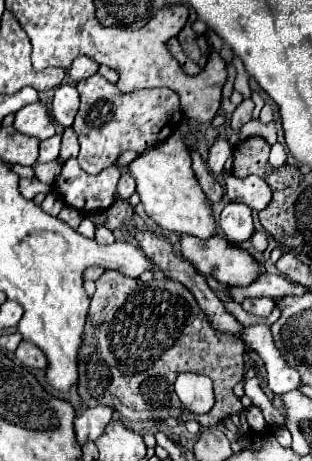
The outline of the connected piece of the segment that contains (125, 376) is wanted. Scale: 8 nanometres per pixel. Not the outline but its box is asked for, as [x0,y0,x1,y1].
[78,271,244,427]

